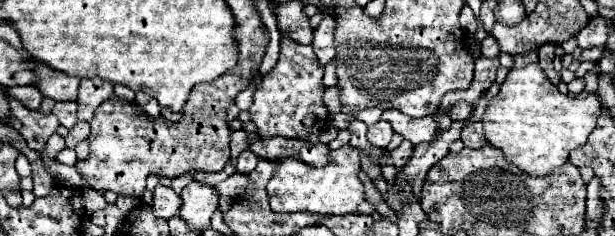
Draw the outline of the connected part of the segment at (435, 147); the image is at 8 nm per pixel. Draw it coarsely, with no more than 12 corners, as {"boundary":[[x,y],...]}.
{"boundary":[[463,123],[439,131],[435,141],[415,145],[407,165],[399,169],[421,199],[427,171],[449,153]]}

